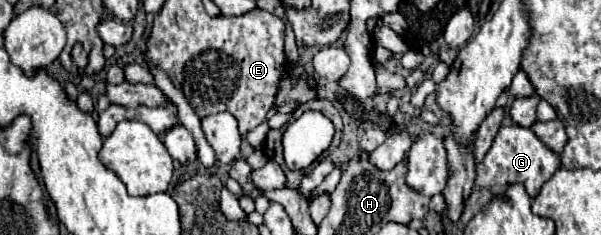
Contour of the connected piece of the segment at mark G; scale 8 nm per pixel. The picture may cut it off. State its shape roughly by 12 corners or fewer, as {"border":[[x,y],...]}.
{"border":[[502,126],[476,186],[522,184],[536,198],[560,156],[522,126]]}

